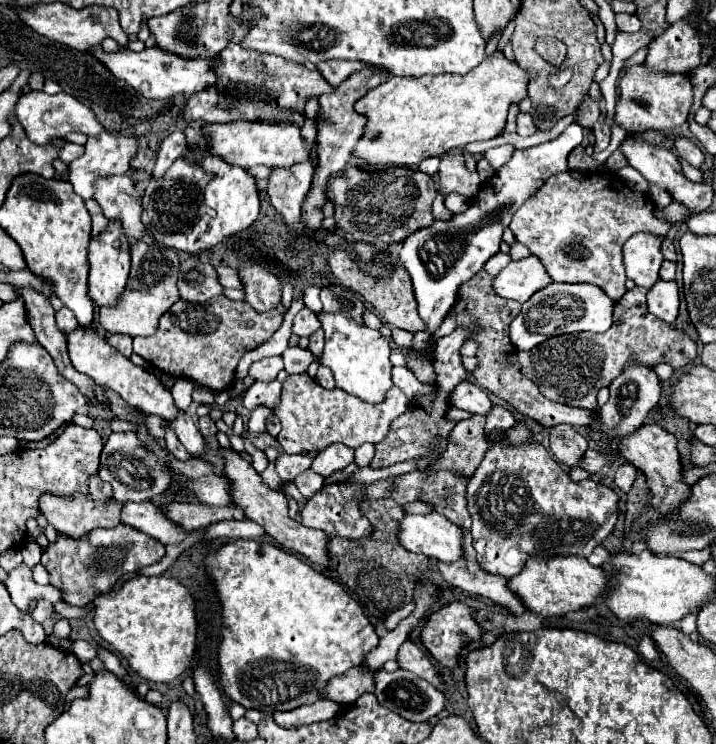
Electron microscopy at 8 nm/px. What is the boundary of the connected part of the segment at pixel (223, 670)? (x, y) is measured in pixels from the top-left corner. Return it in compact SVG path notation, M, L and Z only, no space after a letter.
M235 540L231 544L225 544L221 546L215 554L207 556L207 566L209 568L209 574L213 576L215 580L215 586L217 586L217 592L219 592L219 600L221 600L221 644L219 644L219 684L223 686L225 694L245 706L245 708L255 708L263 714L273 714L277 710L285 712L285 710L295 710L299 706L305 706L305 704L315 704L317 700L323 700L325 696L325 688L327 688L327 682L337 676L337 674L345 674L349 668L355 668L355 666L361 666L365 662L365 656L375 650L379 646L379 636L375 632L375 628L371 626L369 618L363 614L363 608L357 604L357 600L353 600L339 582L327 578L325 574L319 574L315 572L309 564L301 562L297 556L281 550L279 546L275 544L259 544L255 540Z

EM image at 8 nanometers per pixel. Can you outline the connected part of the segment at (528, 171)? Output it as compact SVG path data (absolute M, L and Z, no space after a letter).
M571 124L555 140L531 148L515 150L511 160L505 166L501 166L495 172L495 176L491 176L481 184L481 190L471 200L467 212L455 214L449 222L435 220L433 226L425 230L417 230L417 234L405 238L399 258L413 280L415 298L419 304L419 316L425 322L425 330L413 336L411 350L415 356L429 354L435 332L439 330L449 310L455 306L459 286L467 282L473 274L477 274L495 252L499 252L503 228L509 226L513 212L519 206L523 206L523 202L549 176L567 170L567 156L577 144L581 144L581 140L583 140L583 128L579 124Z

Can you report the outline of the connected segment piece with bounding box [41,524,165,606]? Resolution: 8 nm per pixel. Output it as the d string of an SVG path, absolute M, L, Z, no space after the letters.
M117 526L113 530L93 530L85 538L69 538L65 534L57 536L57 544L49 544L43 550L41 562L51 574L51 584L65 590L65 602L73 606L85 606L95 598L95 594L105 594L113 584L127 572L133 574L143 566L151 566L165 556L165 546L145 532L133 526Z

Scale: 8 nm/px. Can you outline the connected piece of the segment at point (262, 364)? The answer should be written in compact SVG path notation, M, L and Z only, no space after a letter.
M271 356L271 358L263 358L259 362L253 362L249 368L249 376L253 380L269 382L269 380L277 378L279 370L281 370L281 356Z

